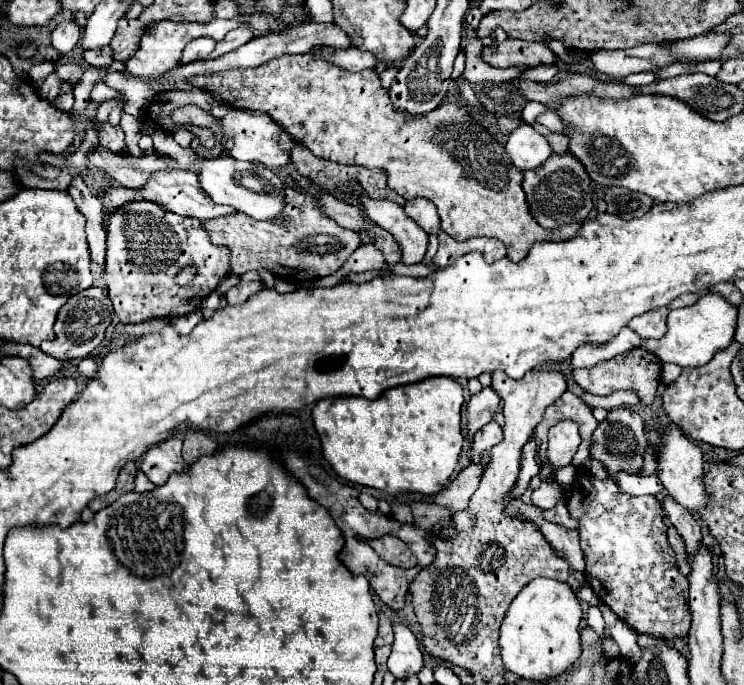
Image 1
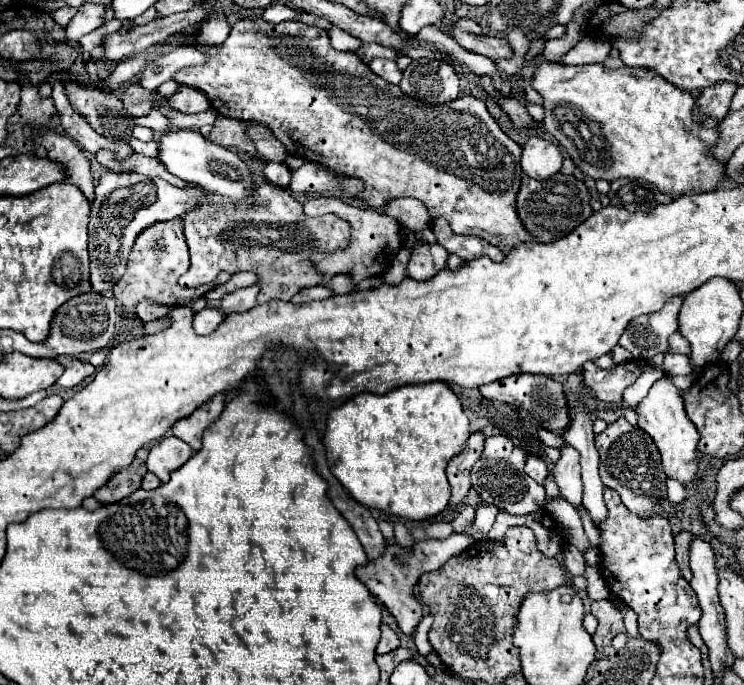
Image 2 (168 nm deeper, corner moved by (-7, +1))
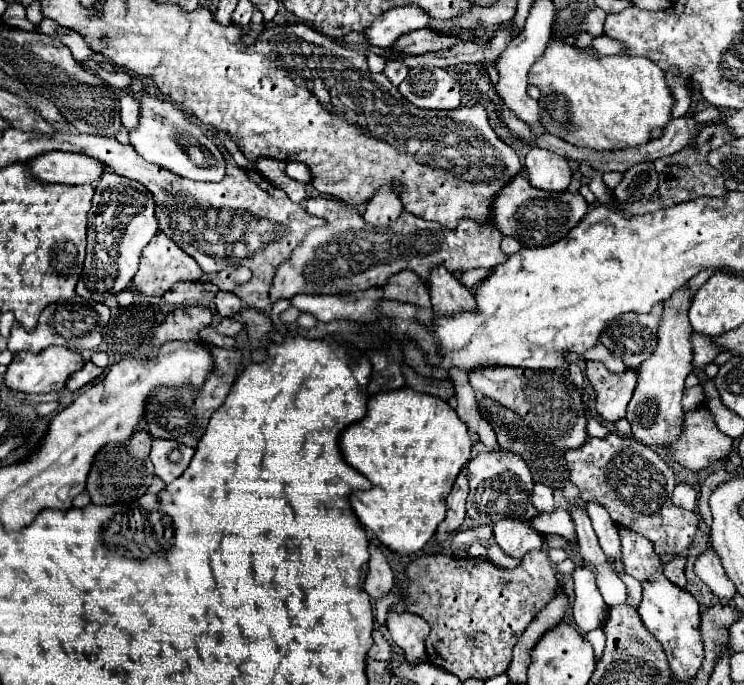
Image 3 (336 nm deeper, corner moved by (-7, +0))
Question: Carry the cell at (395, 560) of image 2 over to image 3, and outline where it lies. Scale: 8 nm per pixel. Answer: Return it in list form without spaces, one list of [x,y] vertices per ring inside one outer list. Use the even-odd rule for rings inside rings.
[[[389,610],[385,626],[389,630],[393,644],[401,648],[401,652],[411,664],[419,664],[427,660],[423,654],[425,654],[425,638],[431,626],[427,624],[423,616],[417,616],[411,612]]]

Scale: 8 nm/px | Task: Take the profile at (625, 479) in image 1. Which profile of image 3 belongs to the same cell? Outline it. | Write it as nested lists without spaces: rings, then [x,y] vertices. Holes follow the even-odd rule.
[[[677,484],[673,492],[673,504],[685,510],[695,510],[697,506],[697,492],[687,484]]]

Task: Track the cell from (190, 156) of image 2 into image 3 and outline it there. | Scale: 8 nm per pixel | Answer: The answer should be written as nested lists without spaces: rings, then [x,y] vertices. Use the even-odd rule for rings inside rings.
[[[145,96],[141,102],[141,122],[139,128],[129,132],[129,140],[135,150],[153,164],[159,164],[173,174],[189,180],[205,180],[205,182],[221,182],[225,178],[225,156],[221,150],[209,140],[199,126],[183,120],[183,112],[167,100],[157,96]]]

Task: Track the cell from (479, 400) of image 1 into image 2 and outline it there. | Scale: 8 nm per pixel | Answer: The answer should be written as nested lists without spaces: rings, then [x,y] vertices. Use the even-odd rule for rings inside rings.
[[[473,433],[465,445],[465,451],[461,455],[457,455],[449,465],[447,465],[447,479],[449,479],[449,485],[451,485],[451,499],[449,499],[449,505],[451,509],[457,509],[467,491],[471,489],[471,479],[469,479],[469,473],[471,473],[471,467],[475,465],[475,461],[481,457],[481,451],[483,451],[483,433]]]

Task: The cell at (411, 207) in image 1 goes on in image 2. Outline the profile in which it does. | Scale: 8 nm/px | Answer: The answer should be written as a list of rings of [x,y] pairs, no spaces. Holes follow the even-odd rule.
[[[393,199],[385,205],[385,215],[397,219],[405,229],[409,231],[421,231],[427,229],[431,223],[431,215],[425,209],[425,205],[417,199]]]

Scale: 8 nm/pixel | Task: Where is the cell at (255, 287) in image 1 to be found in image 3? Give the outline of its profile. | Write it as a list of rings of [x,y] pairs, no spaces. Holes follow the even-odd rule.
[[[217,292],[215,308],[223,318],[233,318],[233,316],[237,316],[241,312],[243,304],[241,304],[241,298],[237,294],[233,294],[233,292]]]

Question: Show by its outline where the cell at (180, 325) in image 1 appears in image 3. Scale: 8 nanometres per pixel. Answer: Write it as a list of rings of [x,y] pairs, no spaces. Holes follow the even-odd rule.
[[[221,318],[221,322],[217,324],[217,330],[225,336],[235,336],[241,328],[243,328],[243,324],[235,318]]]

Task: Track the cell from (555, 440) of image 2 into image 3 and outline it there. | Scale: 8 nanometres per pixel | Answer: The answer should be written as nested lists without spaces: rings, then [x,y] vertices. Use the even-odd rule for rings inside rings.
[[[607,434],[605,438],[587,438],[587,442],[583,446],[565,450],[565,460],[567,460],[571,480],[579,488],[581,498],[601,502],[617,526],[635,530],[637,534],[643,534],[645,538],[649,538],[655,544],[657,554],[661,554],[661,556],[687,550],[687,546],[691,544],[691,540],[697,532],[699,518],[695,512],[673,506],[671,494],[675,488],[675,476],[673,476],[671,468],[665,464],[665,460],[653,448],[649,448],[629,436]]]

